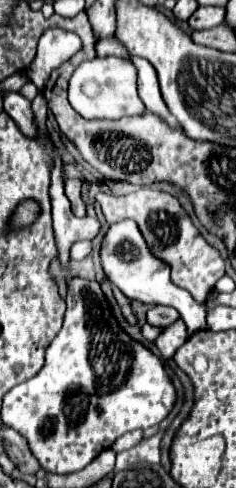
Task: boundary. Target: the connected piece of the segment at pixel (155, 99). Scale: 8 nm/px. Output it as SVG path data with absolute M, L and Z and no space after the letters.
M131 55L129 60L133 61L133 65L139 71L137 83L139 83L139 97L143 101L143 105L149 107L151 113L155 113L155 115L159 115L163 119L169 119L171 113L169 113L169 109L167 109L167 105L165 105L165 101L161 97L161 89L159 89L155 67L151 67L145 59L137 59L137 57Z

